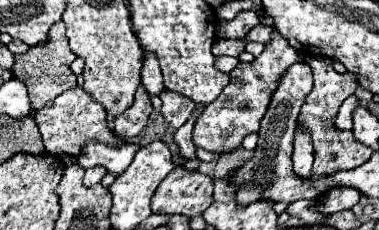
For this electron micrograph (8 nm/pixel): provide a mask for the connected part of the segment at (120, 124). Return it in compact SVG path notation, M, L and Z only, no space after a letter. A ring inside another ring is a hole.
M139 85L133 105L125 113L115 117L115 131L113 133L123 135L123 137L139 135L139 131L147 125L147 119L149 119L151 111L153 111L151 95L145 91L143 85Z

